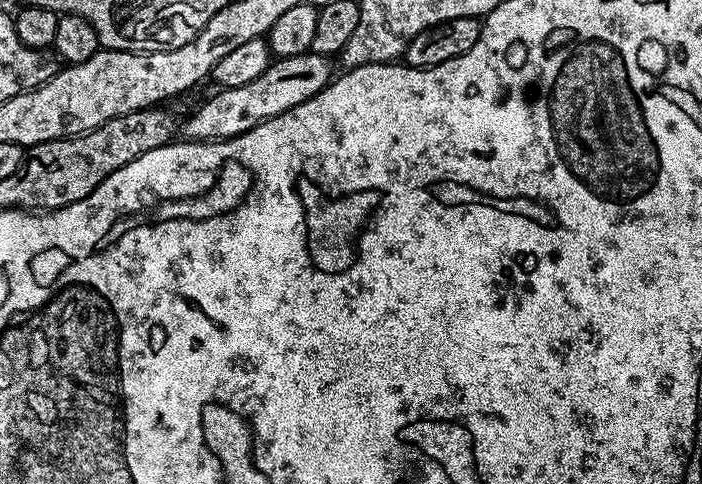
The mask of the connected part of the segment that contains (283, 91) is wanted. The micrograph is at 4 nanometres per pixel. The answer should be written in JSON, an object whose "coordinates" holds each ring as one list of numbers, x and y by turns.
{"coordinates":[[313,51,273,59,268,68,262,70,258,78,254,78,254,82,246,82,246,86,216,90,185,124,183,121,183,139,233,140,238,134,258,126,264,120,306,102,311,96,317,96,334,79,332,63,329,57]]}

